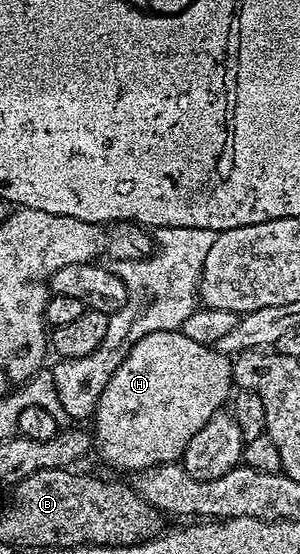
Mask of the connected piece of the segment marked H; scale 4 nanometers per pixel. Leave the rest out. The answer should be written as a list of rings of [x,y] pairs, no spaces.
[[[157,329],[143,335],[134,341],[115,374],[111,374],[111,380],[107,382],[91,417],[92,423],[97,423],[96,451],[101,451],[102,458],[111,467],[130,474],[180,461],[191,438],[195,438],[210,418],[230,403],[234,388],[232,359],[216,347],[194,342],[178,329]]]

